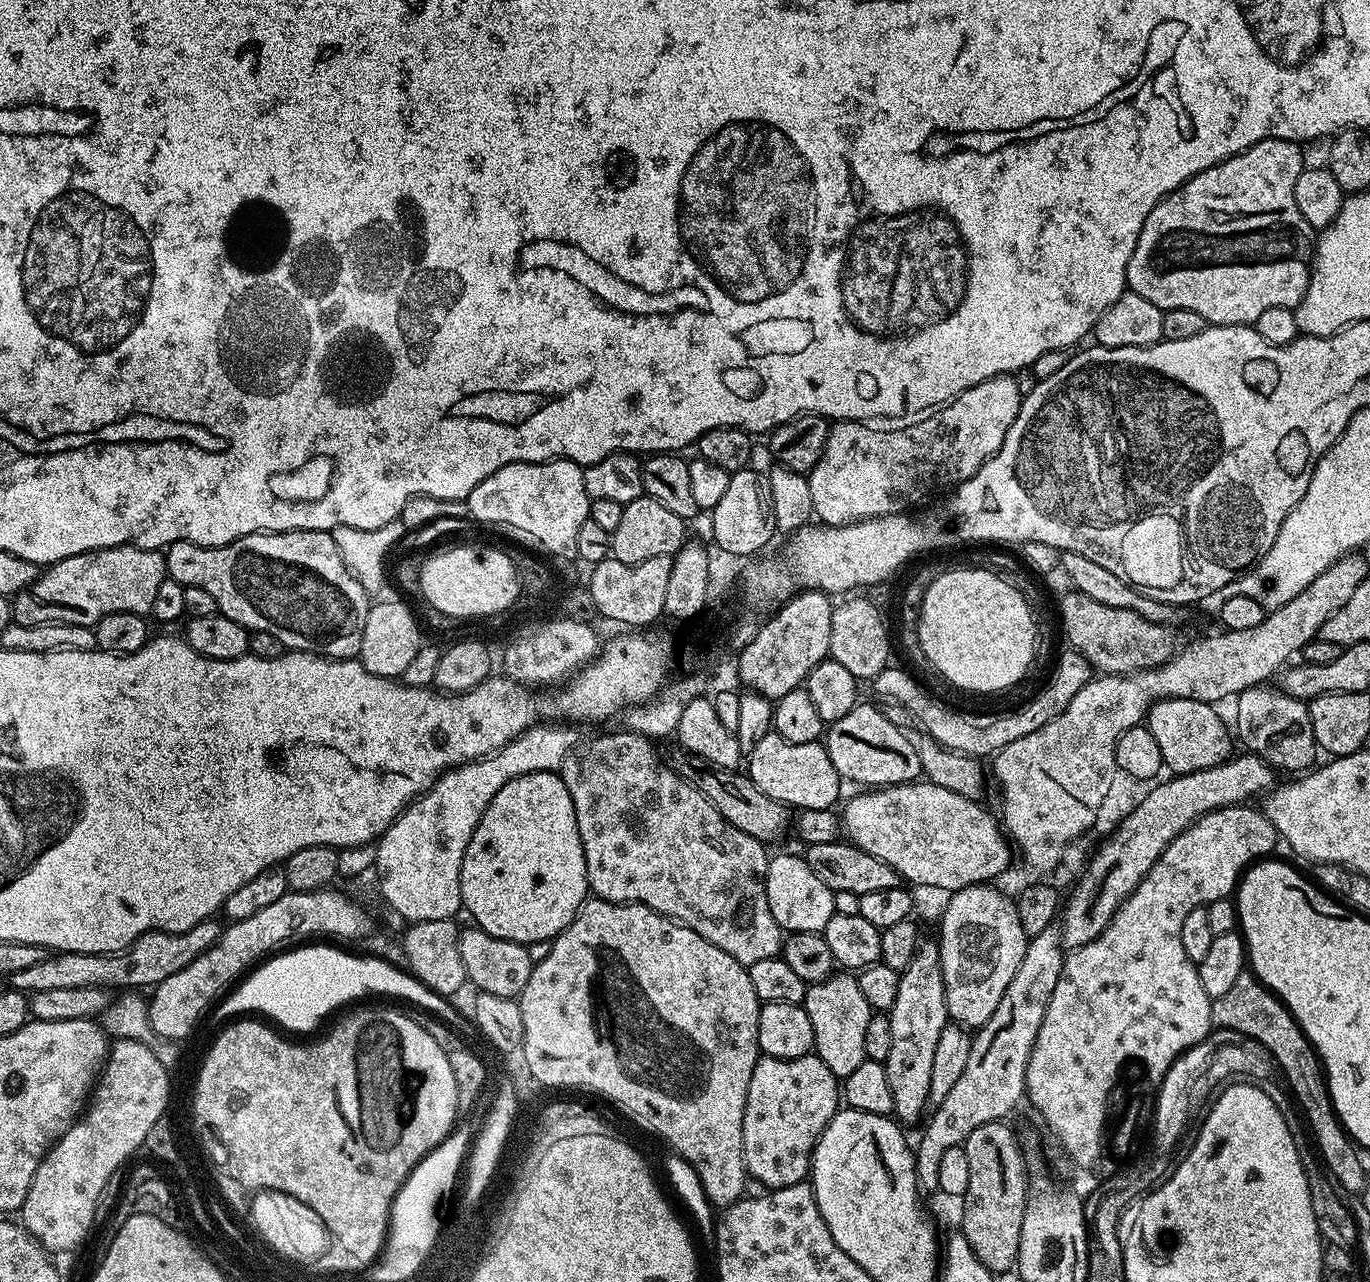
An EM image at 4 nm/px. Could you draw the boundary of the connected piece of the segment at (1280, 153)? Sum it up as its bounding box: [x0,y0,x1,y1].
[1127,140,1314,325]

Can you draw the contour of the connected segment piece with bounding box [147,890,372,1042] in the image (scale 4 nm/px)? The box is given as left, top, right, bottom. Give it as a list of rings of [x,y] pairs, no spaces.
[[[289,890],[278,898],[278,902],[270,902],[266,910],[258,910],[258,914],[245,920],[231,921],[221,931],[214,946],[198,954],[198,958],[194,958],[190,966],[178,970],[178,974],[170,974],[166,982],[151,989],[150,999],[147,1001],[150,1026],[162,1038],[180,1042],[183,1036],[191,1034],[200,1015],[208,1007],[211,1009],[218,998],[223,997],[257,962],[313,938],[337,936],[340,940],[360,940],[363,936],[370,935],[371,914],[362,905],[355,904],[350,897],[332,891]]]

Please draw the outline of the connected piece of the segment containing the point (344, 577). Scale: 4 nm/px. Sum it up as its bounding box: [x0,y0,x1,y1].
[164,532,370,660]

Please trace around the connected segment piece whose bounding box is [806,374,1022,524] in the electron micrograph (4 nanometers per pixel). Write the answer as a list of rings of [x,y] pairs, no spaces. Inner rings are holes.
[[[1005,374],[1003,376],[995,376],[994,378],[986,378],[982,382],[978,382],[978,386],[970,386],[965,392],[958,394],[955,398],[948,401],[947,404],[941,404],[935,410],[921,415],[917,419],[920,420],[917,424],[912,424],[909,428],[902,429],[901,432],[888,432],[885,436],[860,436],[861,425],[855,420],[841,420],[833,423],[828,429],[826,446],[822,450],[819,462],[815,464],[811,472],[807,473],[806,476],[810,486],[811,501],[813,502],[812,510],[815,519],[821,524],[850,524],[854,520],[866,520],[878,516],[898,516],[912,510],[915,504],[922,503],[931,492],[936,492],[939,488],[951,490],[956,485],[966,482],[966,478],[973,476],[1002,446],[1002,442],[1006,438],[1006,434],[1010,430],[1014,418],[1018,418],[1021,399],[1016,376]]]

